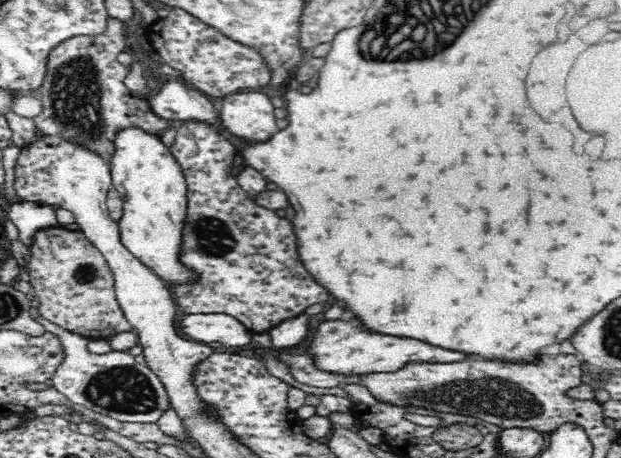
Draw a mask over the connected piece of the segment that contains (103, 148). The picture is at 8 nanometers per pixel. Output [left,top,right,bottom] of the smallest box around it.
[34,18,172,162]

